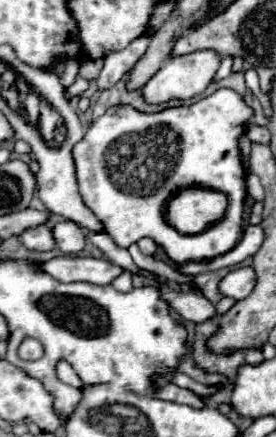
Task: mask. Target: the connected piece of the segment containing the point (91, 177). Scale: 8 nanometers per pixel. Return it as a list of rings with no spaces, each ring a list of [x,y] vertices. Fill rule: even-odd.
[[[218,88],[214,94],[194,104],[174,106],[152,114],[140,112],[134,106],[114,106],[106,110],[106,114],[102,114],[96,122],[92,122],[84,138],[72,148],[80,196],[98,218],[98,222],[104,226],[104,232],[120,248],[128,248],[140,238],[148,236],[158,246],[162,246],[168,258],[176,264],[204,262],[226,254],[236,246],[242,230],[240,226],[246,198],[246,168],[240,156],[238,140],[248,132],[252,118],[254,110],[232,88]]]

